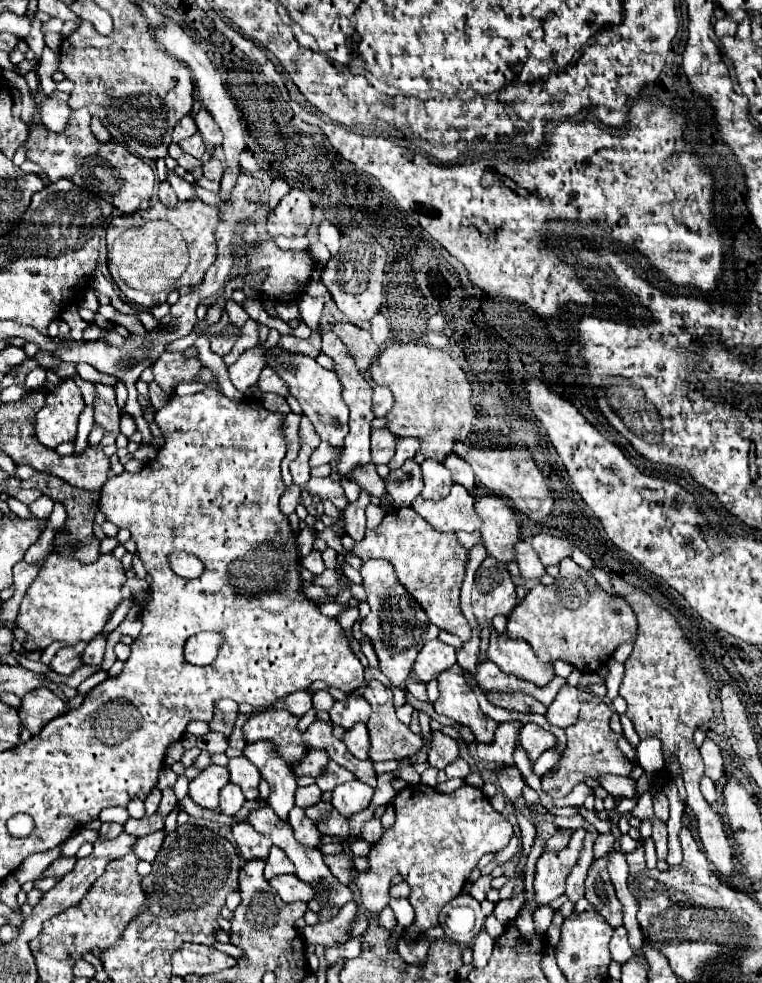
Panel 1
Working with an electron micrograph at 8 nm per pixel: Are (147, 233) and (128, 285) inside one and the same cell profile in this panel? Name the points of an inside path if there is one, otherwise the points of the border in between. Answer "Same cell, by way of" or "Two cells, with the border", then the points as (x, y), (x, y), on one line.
Same cell, by way of (143, 259)

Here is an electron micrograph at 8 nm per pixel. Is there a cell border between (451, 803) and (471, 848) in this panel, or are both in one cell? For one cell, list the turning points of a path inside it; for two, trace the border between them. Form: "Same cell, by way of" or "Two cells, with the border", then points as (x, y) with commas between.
Same cell, by way of (455, 817), (471, 844)

